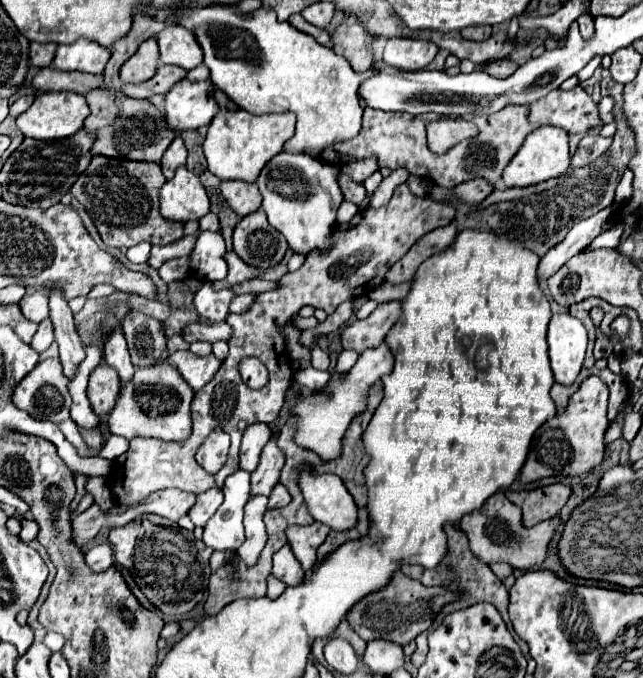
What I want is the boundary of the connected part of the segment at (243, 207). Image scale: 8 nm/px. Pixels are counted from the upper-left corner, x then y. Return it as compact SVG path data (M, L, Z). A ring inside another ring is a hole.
M224 181L220 187L224 199L232 207L232 211L240 217L260 209L262 195L258 191L256 183L244 183L244 181Z

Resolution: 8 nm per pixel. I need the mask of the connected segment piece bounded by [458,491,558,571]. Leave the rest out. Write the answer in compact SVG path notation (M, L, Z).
M502 491L494 493L478 511L466 513L460 519L460 529L468 535L470 539L470 549L472 553L484 561L484 563L494 563L494 561L504 561L508 565L512 565L514 569L530 569L534 565L540 565L544 561L548 543L554 535L554 527L558 525L558 517L550 519L550 521L542 521L536 527L530 529L522 529L520 525L520 509L514 507Z

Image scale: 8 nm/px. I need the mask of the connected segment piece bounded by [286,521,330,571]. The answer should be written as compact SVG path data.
M318 521L314 525L306 525L306 527L292 525L288 529L288 533L286 533L288 543L304 571L310 571L312 565L316 563L316 549L324 543L328 533L330 533L330 527L326 527Z

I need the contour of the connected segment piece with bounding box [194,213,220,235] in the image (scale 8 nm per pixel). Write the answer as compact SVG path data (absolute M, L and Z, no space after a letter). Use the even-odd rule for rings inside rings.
M208 213L208 215L206 215L204 219L200 219L198 223L200 223L200 229L198 229L194 235L202 233L202 231L220 231L220 221L218 221L218 217L216 217L214 213Z

